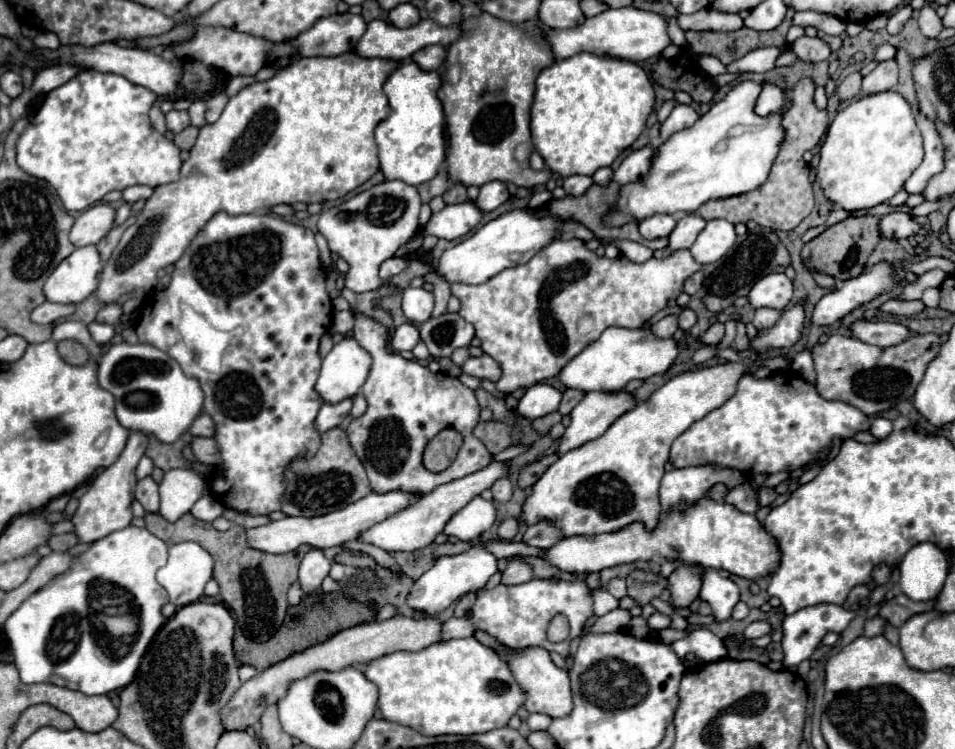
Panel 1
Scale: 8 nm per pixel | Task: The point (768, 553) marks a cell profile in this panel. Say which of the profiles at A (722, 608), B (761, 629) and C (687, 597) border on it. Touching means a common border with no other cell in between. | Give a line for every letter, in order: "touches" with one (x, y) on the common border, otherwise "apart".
A: touches (712, 568)
B: apart
C: touches (692, 564)

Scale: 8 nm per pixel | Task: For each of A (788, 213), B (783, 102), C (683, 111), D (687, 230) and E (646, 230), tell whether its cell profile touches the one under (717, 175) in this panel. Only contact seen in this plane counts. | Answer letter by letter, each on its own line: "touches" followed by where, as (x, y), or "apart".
A: touches (761, 183)
B: touches (754, 106)
C: touches (681, 129)
D: touches (685, 213)
E: touches (658, 212)

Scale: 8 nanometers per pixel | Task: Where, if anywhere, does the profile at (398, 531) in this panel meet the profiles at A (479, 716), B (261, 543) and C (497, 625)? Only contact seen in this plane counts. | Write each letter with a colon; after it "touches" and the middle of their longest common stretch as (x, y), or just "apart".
A: apart
B: touches (387, 517)
C: apart

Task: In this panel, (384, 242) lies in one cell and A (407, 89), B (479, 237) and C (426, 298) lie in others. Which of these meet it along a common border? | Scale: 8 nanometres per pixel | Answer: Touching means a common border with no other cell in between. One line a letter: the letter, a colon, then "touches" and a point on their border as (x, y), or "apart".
A: touches (402, 181)
B: apart
C: apart

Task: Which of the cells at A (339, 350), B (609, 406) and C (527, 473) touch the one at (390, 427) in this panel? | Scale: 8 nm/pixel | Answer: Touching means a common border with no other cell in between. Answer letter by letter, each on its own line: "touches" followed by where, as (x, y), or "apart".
A: touches (367, 354)
B: apart
C: apart

